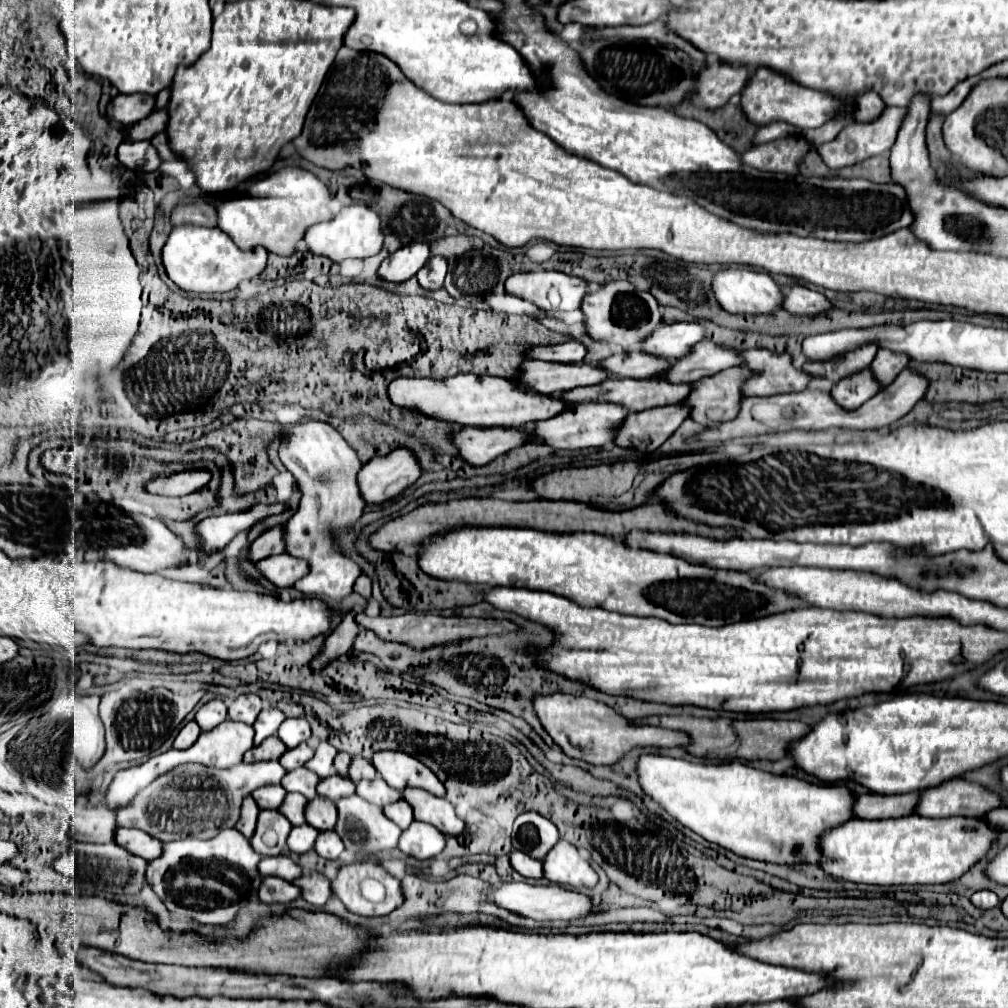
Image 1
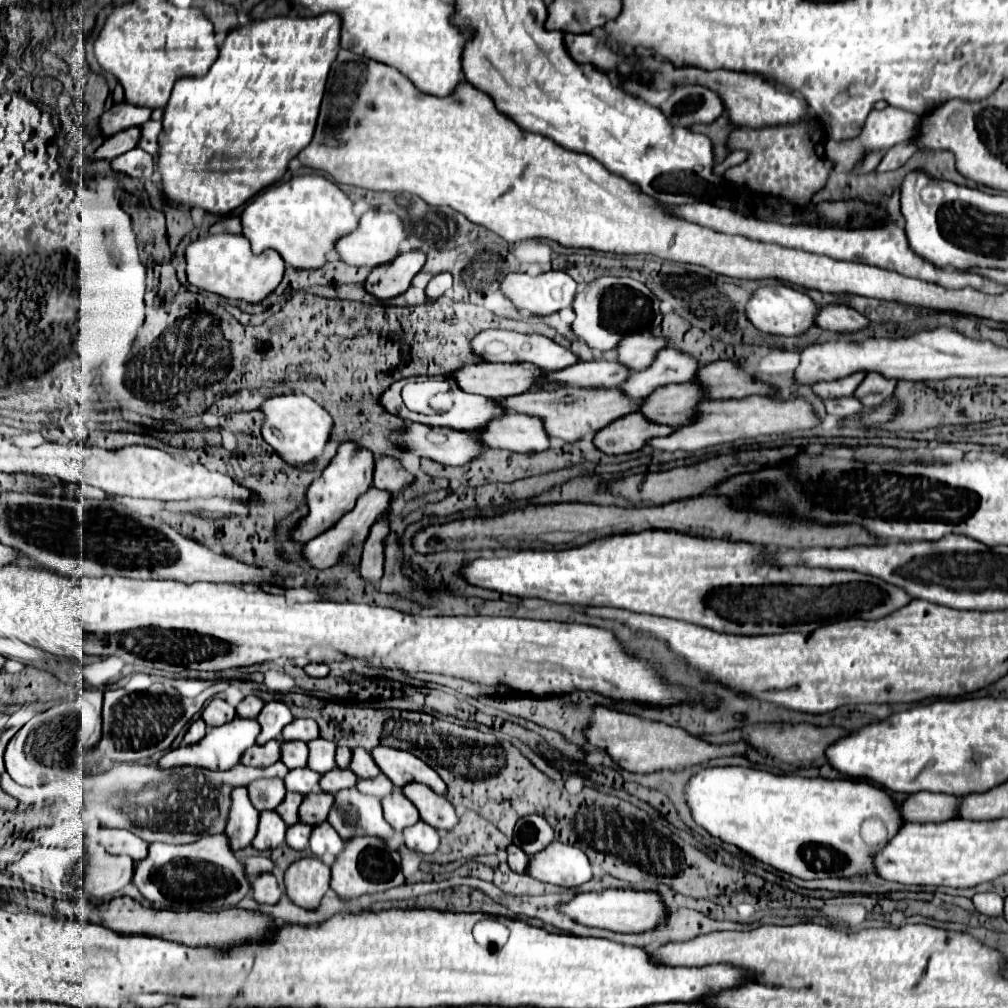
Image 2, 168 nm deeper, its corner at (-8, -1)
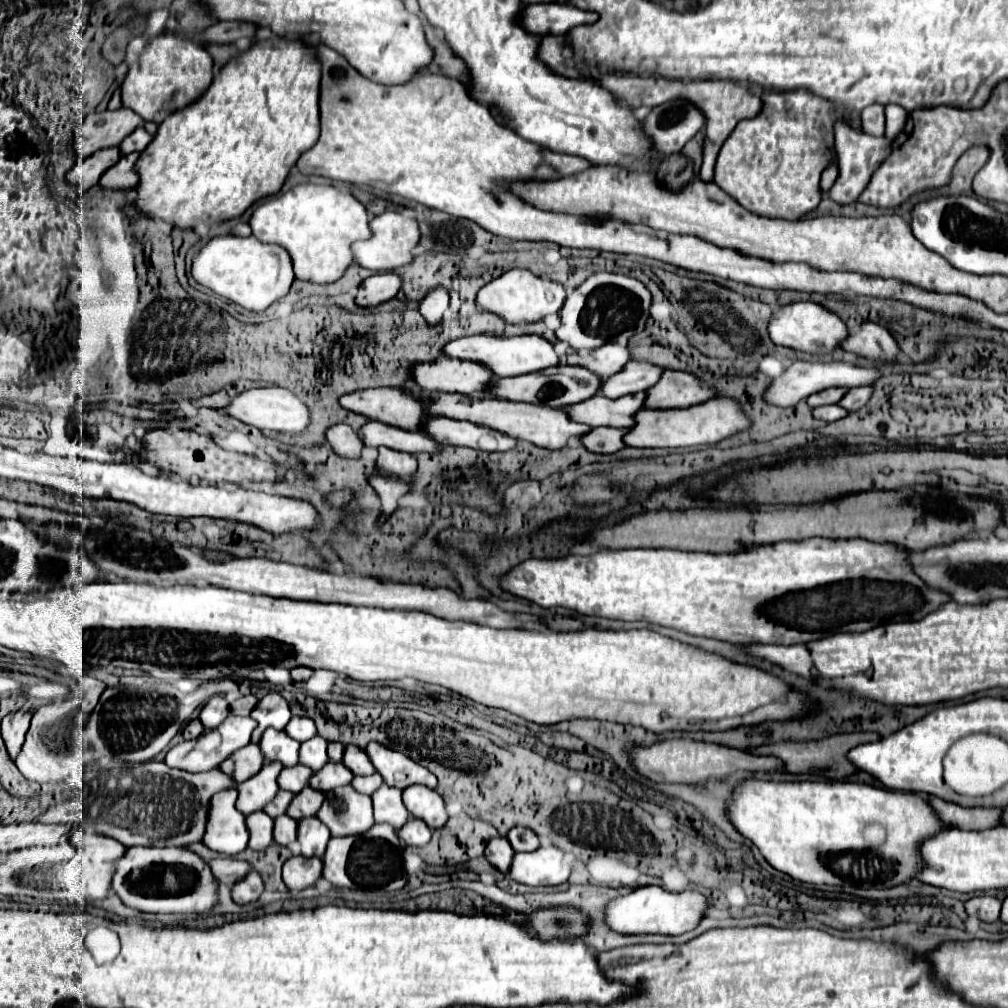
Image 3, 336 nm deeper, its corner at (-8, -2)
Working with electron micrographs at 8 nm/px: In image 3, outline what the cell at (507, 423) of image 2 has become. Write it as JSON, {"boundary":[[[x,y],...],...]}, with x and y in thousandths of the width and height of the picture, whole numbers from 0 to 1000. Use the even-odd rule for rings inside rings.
{"boundary":[[[434,413],[426,425],[420,425],[420,429],[430,429],[438,440],[443,442],[463,442],[479,448],[503,448],[513,442],[513,437],[505,431],[499,431],[495,427],[461,419],[461,417],[447,417]]]}

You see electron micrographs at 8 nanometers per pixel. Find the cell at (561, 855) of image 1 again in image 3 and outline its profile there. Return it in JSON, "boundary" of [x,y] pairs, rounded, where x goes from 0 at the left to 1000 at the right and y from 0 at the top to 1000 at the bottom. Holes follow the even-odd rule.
{"boundary":[[[539,839],[531,845],[511,847],[505,869],[525,879],[555,879],[566,869],[566,855],[553,839]]]}

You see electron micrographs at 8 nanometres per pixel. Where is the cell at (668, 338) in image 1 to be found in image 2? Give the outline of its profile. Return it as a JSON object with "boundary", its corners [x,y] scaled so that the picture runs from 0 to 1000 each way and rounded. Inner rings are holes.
{"boundary":[[[632,330],[616,336],[610,346],[610,358],[616,358],[626,368],[638,368],[648,360],[648,354],[654,346],[658,346],[662,336],[648,334],[646,330]]]}

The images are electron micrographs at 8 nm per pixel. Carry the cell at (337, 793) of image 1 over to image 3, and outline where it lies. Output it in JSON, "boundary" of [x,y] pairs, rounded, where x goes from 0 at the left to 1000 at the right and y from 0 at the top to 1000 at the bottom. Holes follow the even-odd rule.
{"boundary":[[[322,758],[322,762],[318,762],[318,766],[313,766],[311,774],[307,774],[307,780],[311,780],[313,784],[318,786],[326,786],[334,780],[344,780],[350,774],[350,766],[346,762],[342,762],[340,758]]]}

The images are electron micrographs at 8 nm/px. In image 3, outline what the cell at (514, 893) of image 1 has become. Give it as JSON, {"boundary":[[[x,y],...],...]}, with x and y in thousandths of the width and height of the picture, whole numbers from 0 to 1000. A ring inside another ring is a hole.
{"boundary":[[[636,879],[624,887],[608,891],[600,899],[600,917],[612,927],[660,927],[674,929],[688,923],[701,903],[701,891],[691,883],[680,883],[674,887],[662,885],[654,879]]]}

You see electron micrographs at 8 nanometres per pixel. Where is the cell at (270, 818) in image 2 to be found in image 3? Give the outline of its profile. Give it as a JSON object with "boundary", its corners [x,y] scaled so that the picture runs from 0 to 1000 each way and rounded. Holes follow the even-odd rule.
{"boundary":[[[251,806],[245,810],[247,815],[247,841],[263,843],[271,837],[271,812],[263,806]]]}

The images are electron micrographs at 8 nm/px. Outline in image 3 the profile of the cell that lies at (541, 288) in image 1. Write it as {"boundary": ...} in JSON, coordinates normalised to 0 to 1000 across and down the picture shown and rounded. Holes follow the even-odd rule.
{"boundary":[[[517,266],[497,272],[495,276],[487,278],[483,284],[479,284],[473,292],[473,302],[477,306],[499,313],[507,321],[513,317],[515,319],[535,319],[543,312],[555,310],[559,306],[559,300],[561,300],[561,284],[559,282],[539,278],[531,272],[527,272],[525,268],[517,268]]]}

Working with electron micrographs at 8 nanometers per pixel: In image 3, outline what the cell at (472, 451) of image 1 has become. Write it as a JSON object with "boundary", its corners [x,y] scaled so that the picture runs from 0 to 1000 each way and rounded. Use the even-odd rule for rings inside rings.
{"boundary":[[[368,417],[366,421],[362,421],[362,425],[358,427],[358,435],[362,437],[362,442],[372,442],[372,444],[382,442],[394,448],[404,448],[404,450],[416,450],[416,448],[436,450],[438,448],[438,440],[430,437],[426,431],[406,429],[406,427],[380,421],[374,417]]]}

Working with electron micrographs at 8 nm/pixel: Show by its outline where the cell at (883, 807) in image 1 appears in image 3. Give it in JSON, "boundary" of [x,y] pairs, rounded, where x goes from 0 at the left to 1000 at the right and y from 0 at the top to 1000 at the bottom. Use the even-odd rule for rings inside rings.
{"boundary":[[[928,790],[922,792],[922,800],[928,804],[930,812],[938,819],[957,821],[957,823],[977,823],[991,817],[989,806],[993,806],[993,802],[955,802],[951,798]]]}

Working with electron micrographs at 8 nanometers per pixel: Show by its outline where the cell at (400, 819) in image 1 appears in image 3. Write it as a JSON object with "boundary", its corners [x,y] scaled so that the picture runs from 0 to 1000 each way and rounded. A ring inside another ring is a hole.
{"boundary":[[[380,778],[368,792],[374,817],[388,817],[392,823],[398,823],[400,817],[408,812],[408,806],[402,802],[396,782]]]}

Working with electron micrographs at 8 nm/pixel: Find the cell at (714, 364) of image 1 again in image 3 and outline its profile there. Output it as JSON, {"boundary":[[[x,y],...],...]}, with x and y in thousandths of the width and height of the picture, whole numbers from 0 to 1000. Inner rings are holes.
{"boundary":[[[628,357],[620,363],[620,369],[614,369],[612,373],[602,375],[600,385],[596,385],[596,389],[602,395],[616,395],[628,389],[636,389],[636,387],[644,387],[646,383],[650,383],[654,379],[658,371],[658,365],[646,361],[646,359],[636,359],[636,357]]]}

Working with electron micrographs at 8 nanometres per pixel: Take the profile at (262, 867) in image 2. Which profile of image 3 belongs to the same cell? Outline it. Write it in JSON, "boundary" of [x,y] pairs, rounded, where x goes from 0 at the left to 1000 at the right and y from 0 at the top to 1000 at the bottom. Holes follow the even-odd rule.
{"boundary":[[[215,851],[215,853],[209,853],[207,857],[211,857],[211,865],[215,865],[215,873],[227,879],[241,873],[249,863],[247,855],[235,853],[235,851]]]}

